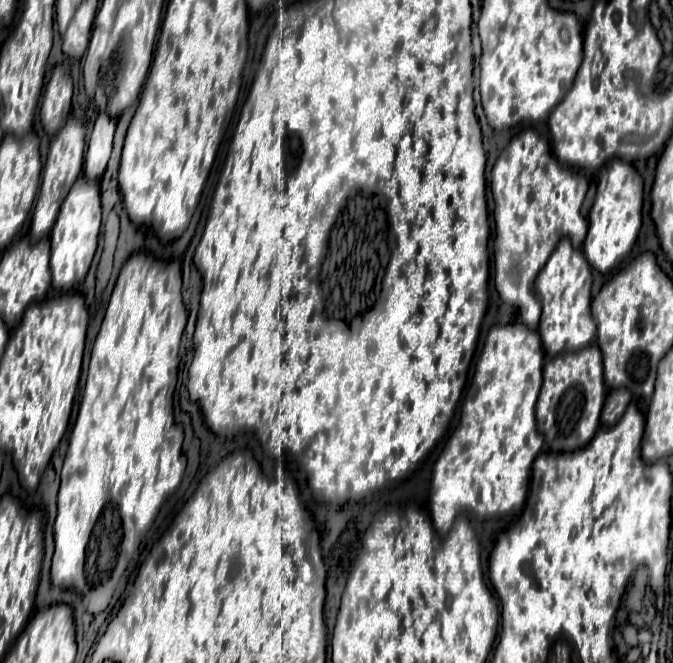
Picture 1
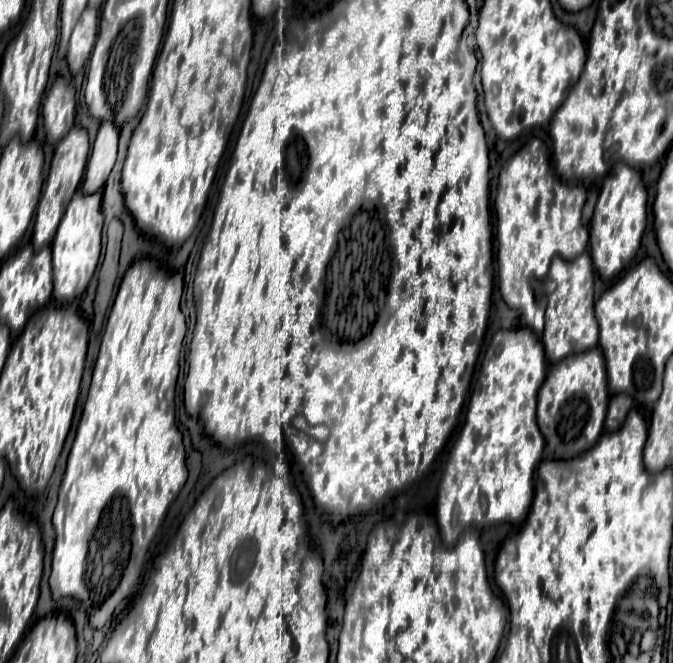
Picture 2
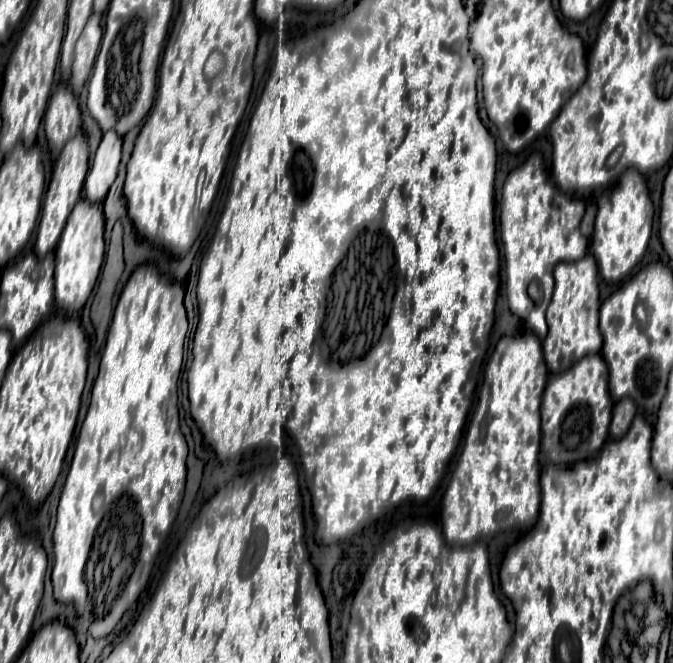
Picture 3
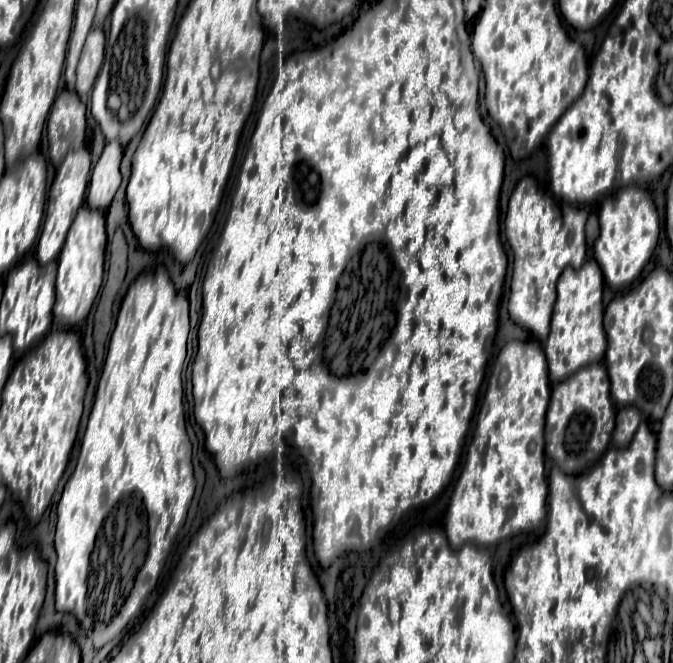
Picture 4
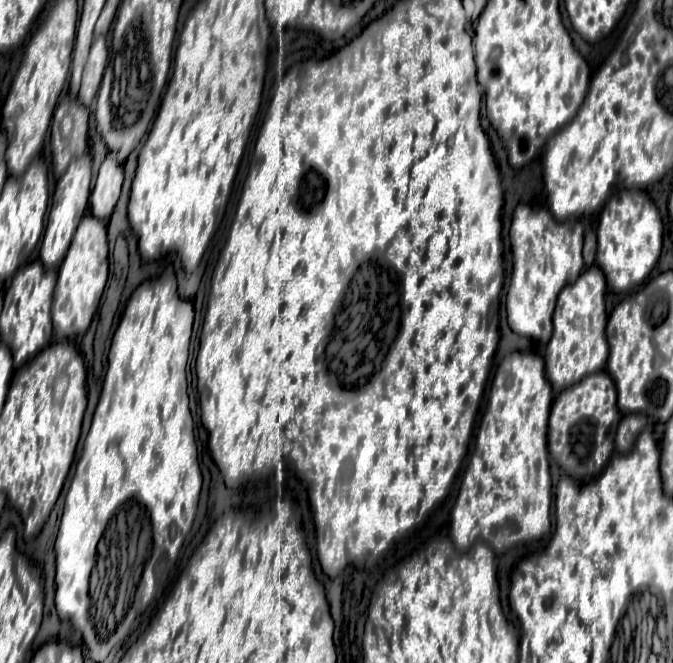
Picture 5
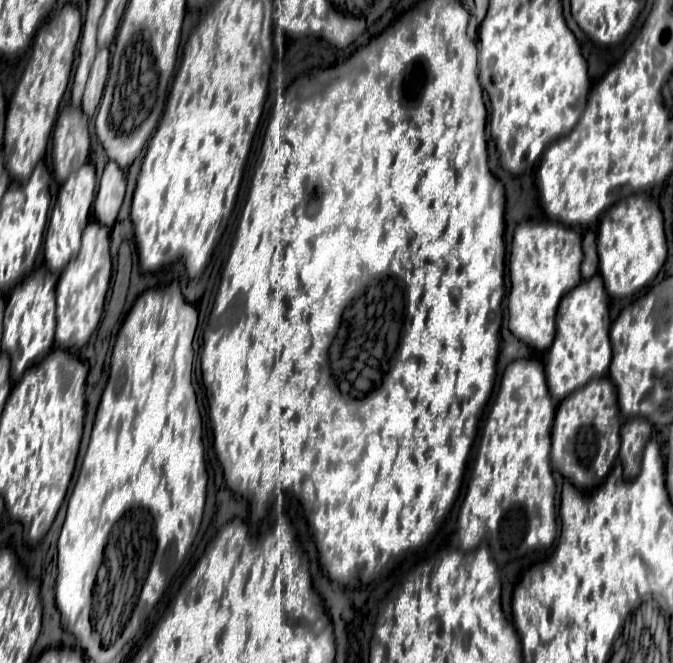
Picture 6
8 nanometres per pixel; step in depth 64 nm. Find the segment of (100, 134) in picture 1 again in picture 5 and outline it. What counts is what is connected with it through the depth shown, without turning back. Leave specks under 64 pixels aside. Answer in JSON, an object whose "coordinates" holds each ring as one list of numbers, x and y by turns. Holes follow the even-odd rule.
{"coordinates":[[108,152,108,156,104,158,98,170,96,184,90,194,90,210,96,218,102,218,102,220,110,218,120,196,122,180,124,180,122,164,116,160,116,156,112,156,112,152]]}

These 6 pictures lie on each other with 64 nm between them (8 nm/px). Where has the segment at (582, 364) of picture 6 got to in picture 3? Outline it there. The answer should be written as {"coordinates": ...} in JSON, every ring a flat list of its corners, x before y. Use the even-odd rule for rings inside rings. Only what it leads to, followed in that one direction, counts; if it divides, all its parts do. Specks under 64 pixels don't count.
{"coordinates":[[584,256,576,264,556,264,554,268,554,296,548,308,548,334,544,338,544,358,552,374,566,370,572,362,586,354,600,352,602,334,598,328,598,268,594,256]]}

